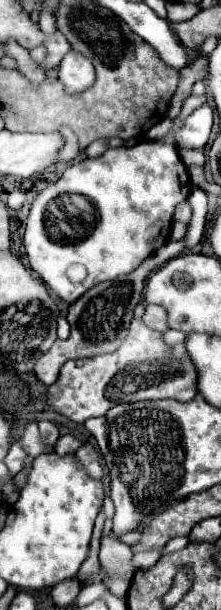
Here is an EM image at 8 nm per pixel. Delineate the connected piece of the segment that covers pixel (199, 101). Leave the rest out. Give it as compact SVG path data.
M189 96L189 98L183 102L183 108L181 108L179 116L177 116L177 124L181 126L183 120L185 120L195 108L199 108L199 106L203 106L203 104L205 104L205 96Z

